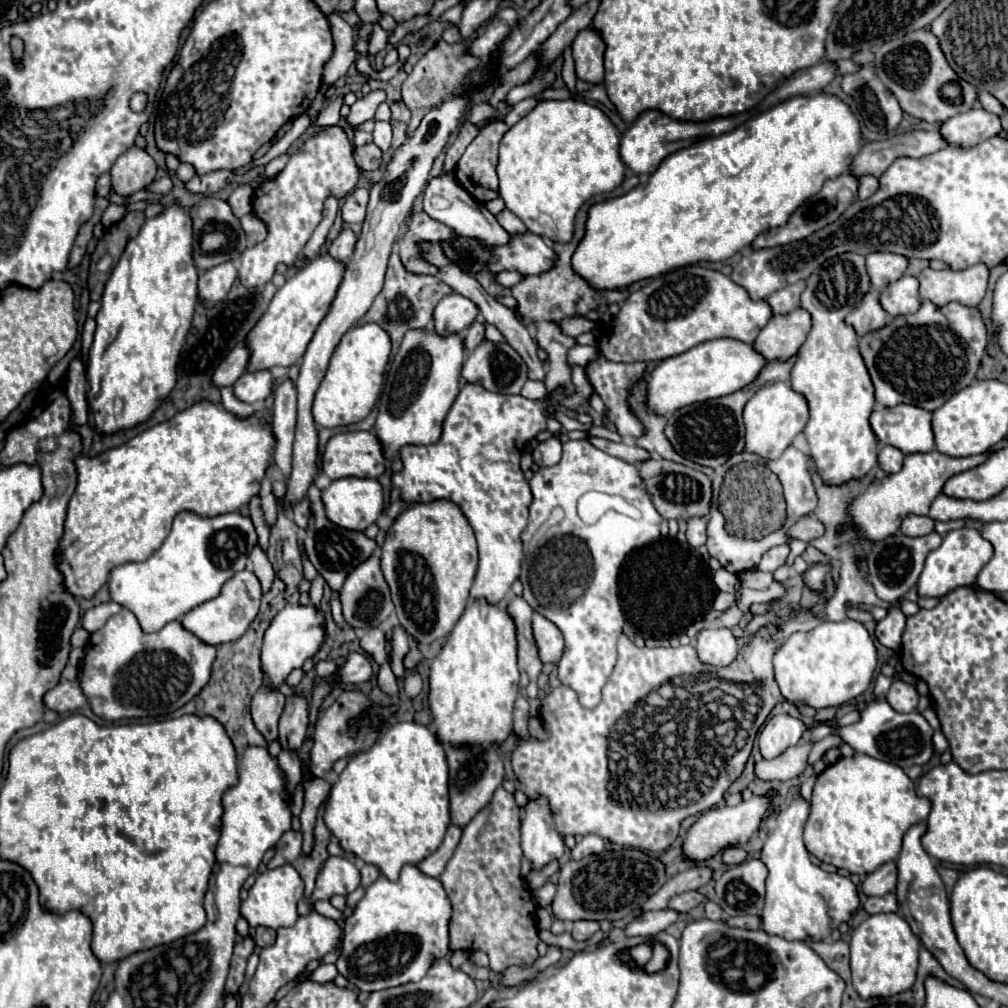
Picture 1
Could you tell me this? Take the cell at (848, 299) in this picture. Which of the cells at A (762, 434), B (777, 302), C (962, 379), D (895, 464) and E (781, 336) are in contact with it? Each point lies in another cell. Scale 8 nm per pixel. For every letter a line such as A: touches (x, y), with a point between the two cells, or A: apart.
A: touches (806, 402)
B: touches (800, 293)
C: touches (867, 370)
D: touches (877, 457)
E: touches (808, 331)

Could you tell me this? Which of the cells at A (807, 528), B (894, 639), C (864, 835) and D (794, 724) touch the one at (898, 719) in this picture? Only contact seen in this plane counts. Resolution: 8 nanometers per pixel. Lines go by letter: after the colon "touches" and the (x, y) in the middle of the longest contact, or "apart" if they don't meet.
A: apart
B: apart
C: touches (881, 760)
D: apart

